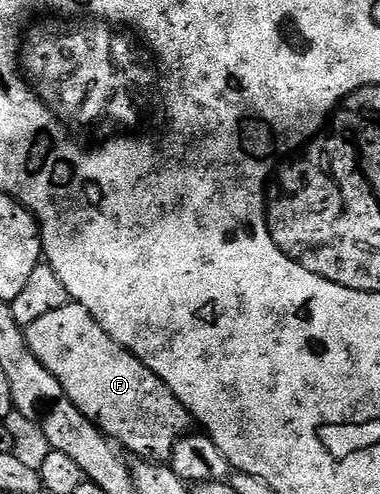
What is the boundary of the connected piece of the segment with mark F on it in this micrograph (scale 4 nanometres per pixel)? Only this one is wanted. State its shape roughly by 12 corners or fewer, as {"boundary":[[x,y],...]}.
{"boundary":[[70,302],[26,330],[109,440],[171,461],[192,417]]}

